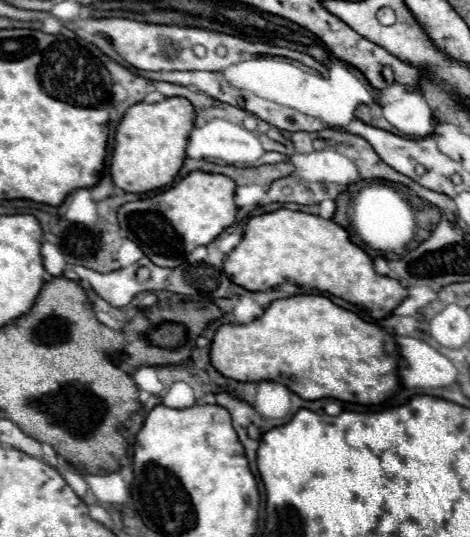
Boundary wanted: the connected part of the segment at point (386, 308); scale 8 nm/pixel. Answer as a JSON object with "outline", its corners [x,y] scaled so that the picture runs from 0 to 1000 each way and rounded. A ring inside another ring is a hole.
{"outline":[[[613,389],[528,408],[515,449],[477,482],[477,508],[485,508],[494,527],[528,542],[566,542],[600,527],[664,534],[787,575],[796,594],[826,590],[868,549],[843,520],[796,508],[791,482],[745,449],[723,419],[677,400]]]}

